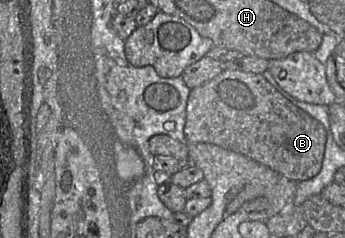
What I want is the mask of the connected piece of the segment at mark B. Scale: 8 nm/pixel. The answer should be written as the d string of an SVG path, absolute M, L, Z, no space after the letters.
M229 69L190 90L184 136L186 143L220 146L295 182L320 171L327 141L324 126L281 95L262 74Z

